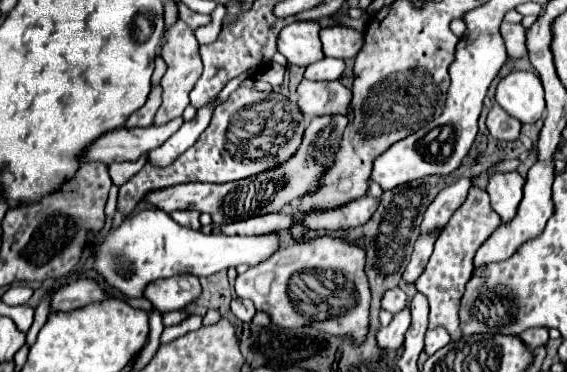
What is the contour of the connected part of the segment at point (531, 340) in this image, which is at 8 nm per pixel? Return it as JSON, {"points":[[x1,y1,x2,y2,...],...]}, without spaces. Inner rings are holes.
{"points":[[529,328,529,332,523,332,519,338,521,338,521,342,523,342,527,348,535,350,535,348,547,344,549,332,547,332,547,328]]}

